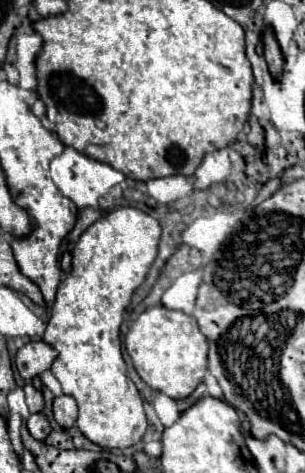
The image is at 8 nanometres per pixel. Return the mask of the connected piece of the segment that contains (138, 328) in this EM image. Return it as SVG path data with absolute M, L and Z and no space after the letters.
M163 304L151 306L137 316L125 336L125 348L143 382L175 400L187 398L207 370L207 338L201 334L195 318L181 310L169 310Z

